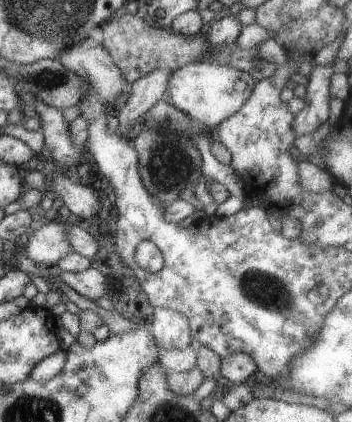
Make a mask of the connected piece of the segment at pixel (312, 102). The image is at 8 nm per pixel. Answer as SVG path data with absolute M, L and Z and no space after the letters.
M332 63L314 65L306 77L304 107L294 113L291 123L294 137L303 136L318 129L328 119L329 79Z

